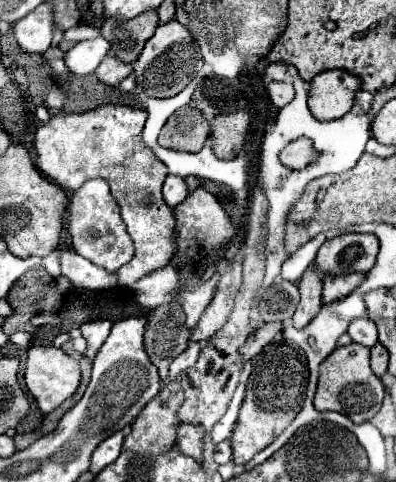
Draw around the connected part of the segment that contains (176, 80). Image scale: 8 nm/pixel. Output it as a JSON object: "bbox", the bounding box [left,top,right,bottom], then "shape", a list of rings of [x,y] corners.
{"bbox":[134,19,204,97],"shape":[[[172,19],[164,25],[158,25],[154,35],[144,45],[140,57],[134,61],[136,85],[148,97],[172,97],[194,79],[194,75],[202,69],[202,63],[204,61],[200,55],[200,47],[196,45],[196,39],[188,33],[188,29],[184,29],[184,25]]]}

